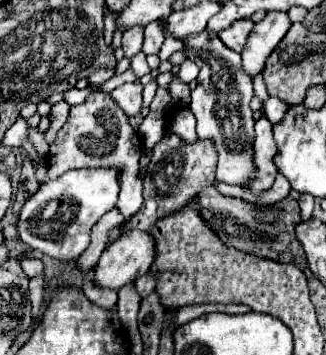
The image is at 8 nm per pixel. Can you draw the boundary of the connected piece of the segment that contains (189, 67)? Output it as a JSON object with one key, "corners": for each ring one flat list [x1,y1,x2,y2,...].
{"corners":[[184,60,182,64,180,64,180,80,182,82,186,82,186,84,190,84,192,80,196,80,196,76,198,76,198,66,192,62,192,60]]}

